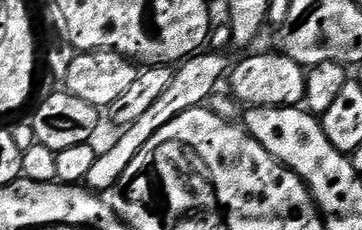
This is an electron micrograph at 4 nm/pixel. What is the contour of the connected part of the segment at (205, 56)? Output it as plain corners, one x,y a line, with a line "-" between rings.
201,51
183,61
175,69
170,86
166,88
165,93
161,94
159,98
154,98
150,110
146,110
146,114
142,114
142,118
138,118
138,122
134,122
123,129
119,133
120,137
105,152
103,149
97,155
94,167
91,168
86,181
87,187
91,191
97,194
107,193
116,185
118,178
122,178
126,166
130,166
130,162
134,162
134,154
138,154
138,150
142,150
142,146
146,146
146,142
150,142
150,138
154,138
154,134
158,134
158,130
162,130
162,126
166,126
166,122
174,122
174,118
178,118
178,114
209,103
208,99
211,98
212,91
219,86
220,79
223,76
225,79
230,63
228,64
226,57
208,51

